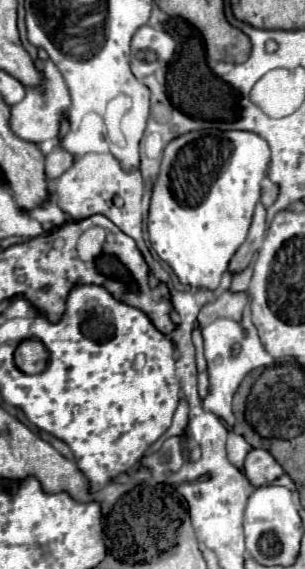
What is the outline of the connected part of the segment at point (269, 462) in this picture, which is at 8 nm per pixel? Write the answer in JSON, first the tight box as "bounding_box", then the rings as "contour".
{"bounding_box":[244,449,282,487],"contour":[[[252,449],[244,459],[244,475],[254,487],[268,485],[282,473],[282,467],[266,449]]]}

